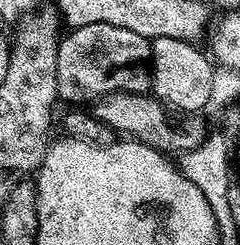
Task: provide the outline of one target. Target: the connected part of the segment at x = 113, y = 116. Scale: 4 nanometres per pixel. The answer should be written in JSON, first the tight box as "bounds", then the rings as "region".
{"bounds":[92,92,208,156],"region":[[[117,92],[105,94],[103,98],[93,103],[92,113],[95,118],[104,126],[110,127],[111,131],[120,133],[122,136],[129,136],[133,141],[143,142],[154,150],[161,150],[166,156],[172,155],[173,150],[185,152],[194,150],[201,142],[206,141],[208,129],[201,122],[199,115],[194,112],[175,112],[167,108],[157,98],[149,93],[127,94]]]}

